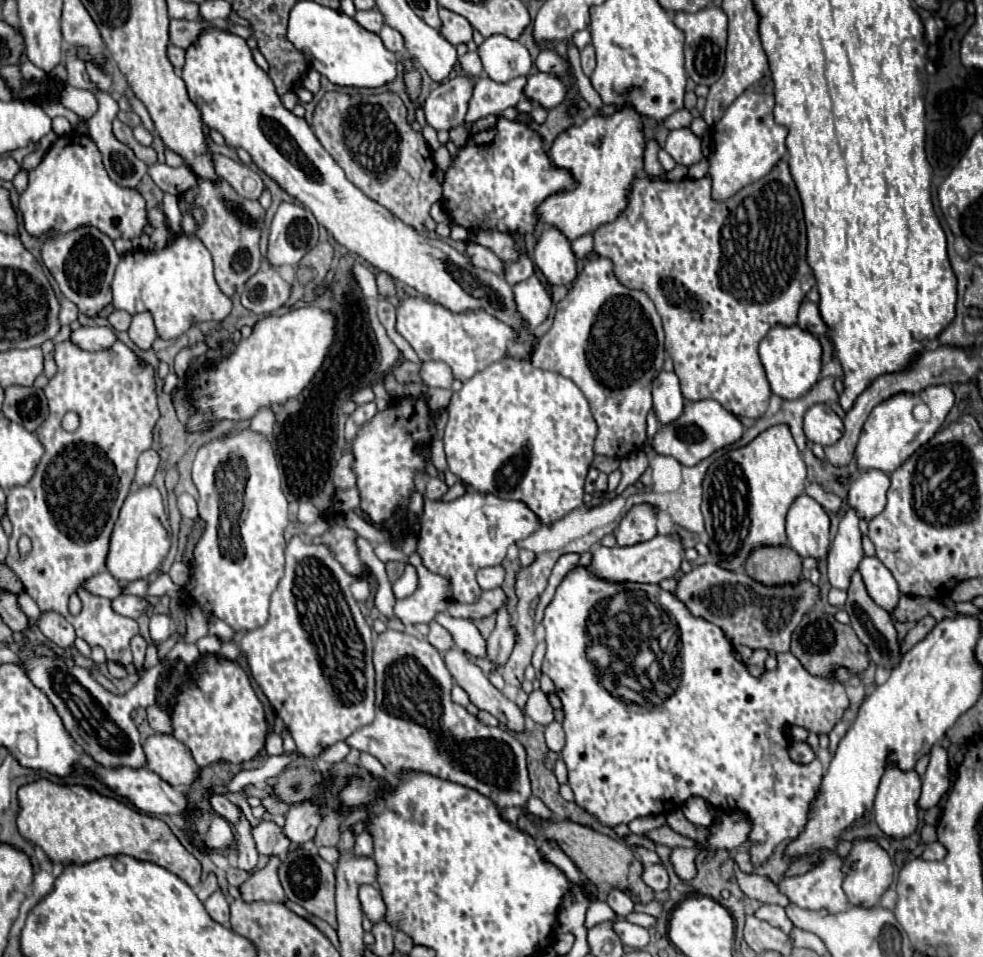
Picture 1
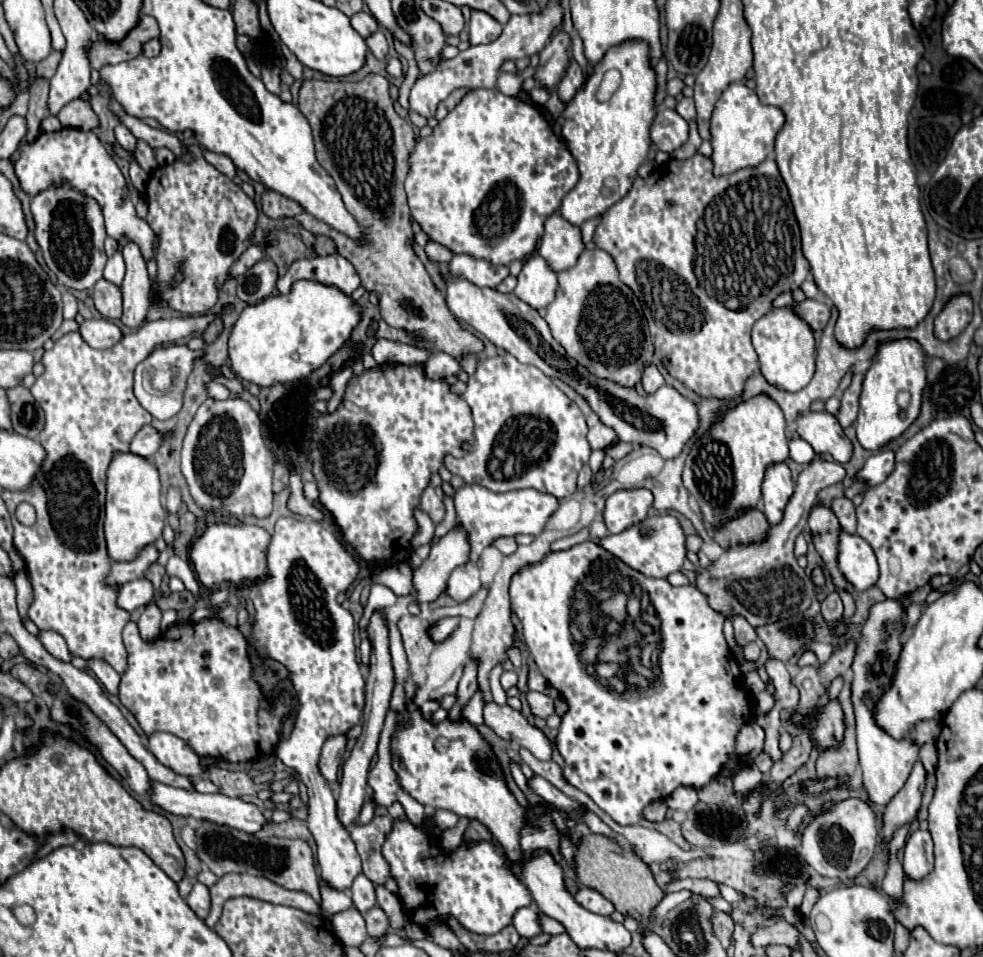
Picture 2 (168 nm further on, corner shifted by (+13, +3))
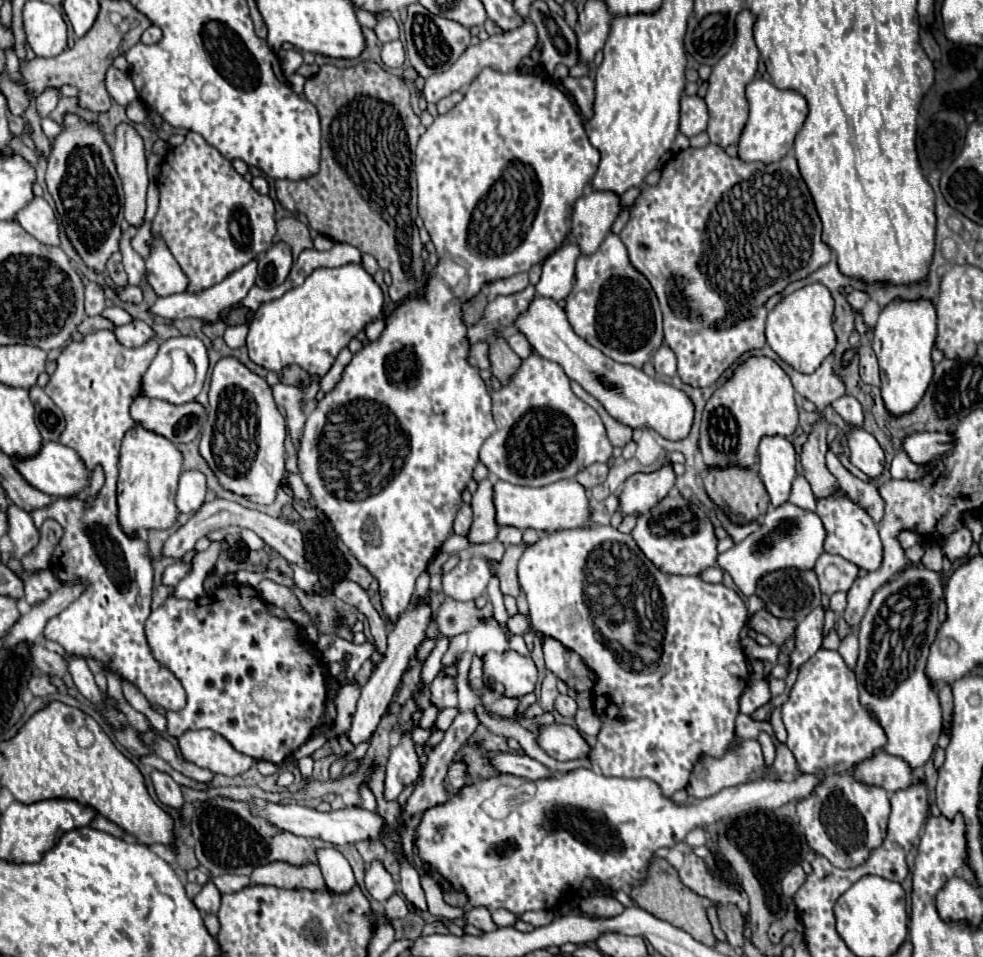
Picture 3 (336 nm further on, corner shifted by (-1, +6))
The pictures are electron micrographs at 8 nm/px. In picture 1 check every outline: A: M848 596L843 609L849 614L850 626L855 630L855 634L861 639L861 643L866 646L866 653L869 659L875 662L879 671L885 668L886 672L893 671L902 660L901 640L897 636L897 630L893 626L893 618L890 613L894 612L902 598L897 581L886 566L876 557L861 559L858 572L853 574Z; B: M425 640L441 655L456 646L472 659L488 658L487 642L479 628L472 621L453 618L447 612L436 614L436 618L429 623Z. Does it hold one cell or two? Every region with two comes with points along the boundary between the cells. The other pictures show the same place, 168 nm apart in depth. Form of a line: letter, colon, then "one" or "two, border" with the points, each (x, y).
A: two, border (858, 571), (866, 593), (889, 613)
B: two, border (434, 620), (446, 629), (454, 645)

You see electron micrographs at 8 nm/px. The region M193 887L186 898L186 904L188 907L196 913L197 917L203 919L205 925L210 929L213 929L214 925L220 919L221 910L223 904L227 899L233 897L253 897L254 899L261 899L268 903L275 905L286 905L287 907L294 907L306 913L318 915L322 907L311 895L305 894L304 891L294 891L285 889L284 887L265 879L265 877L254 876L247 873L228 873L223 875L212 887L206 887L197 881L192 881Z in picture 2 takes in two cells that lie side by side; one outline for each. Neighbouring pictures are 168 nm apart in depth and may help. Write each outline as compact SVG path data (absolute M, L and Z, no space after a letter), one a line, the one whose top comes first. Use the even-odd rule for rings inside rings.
M228 873L223 875L212 887L209 887L211 909L204 919L210 929L220 919L223 904L233 897L253 897L275 905L294 907L306 913L318 915L322 907L311 895L304 891L294 891L265 879L247 873Z
M192 881L192 884L193 887L186 898L186 904L196 913L197 917L204 920L211 909L209 888L197 881Z

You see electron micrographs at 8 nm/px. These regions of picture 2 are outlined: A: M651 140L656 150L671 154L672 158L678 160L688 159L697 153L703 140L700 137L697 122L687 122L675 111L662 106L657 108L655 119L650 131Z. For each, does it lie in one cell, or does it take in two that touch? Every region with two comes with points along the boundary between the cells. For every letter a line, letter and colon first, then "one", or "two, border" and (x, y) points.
A: two, border (689, 122), (688, 138), (671, 154)

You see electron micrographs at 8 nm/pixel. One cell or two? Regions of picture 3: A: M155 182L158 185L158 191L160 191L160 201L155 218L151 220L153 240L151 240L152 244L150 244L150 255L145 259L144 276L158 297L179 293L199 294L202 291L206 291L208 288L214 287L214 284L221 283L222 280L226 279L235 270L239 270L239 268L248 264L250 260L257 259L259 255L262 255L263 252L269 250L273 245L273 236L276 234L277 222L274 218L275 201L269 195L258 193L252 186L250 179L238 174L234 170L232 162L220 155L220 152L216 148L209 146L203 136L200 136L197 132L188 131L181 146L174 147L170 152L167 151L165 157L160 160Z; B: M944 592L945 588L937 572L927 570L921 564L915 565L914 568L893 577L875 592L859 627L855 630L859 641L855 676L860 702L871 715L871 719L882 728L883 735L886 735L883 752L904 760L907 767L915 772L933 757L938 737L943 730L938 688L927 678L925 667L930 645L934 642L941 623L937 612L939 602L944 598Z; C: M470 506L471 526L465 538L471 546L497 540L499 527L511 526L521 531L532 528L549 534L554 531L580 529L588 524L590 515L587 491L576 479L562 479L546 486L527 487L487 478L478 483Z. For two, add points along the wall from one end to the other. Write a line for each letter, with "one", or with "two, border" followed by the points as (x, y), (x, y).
A: two, border (153, 235), (157, 233), (163, 239), (185, 276), (185, 292)
B: one
C: two, border (494, 480), (492, 483), (492, 503), (494, 519), (499, 526)

